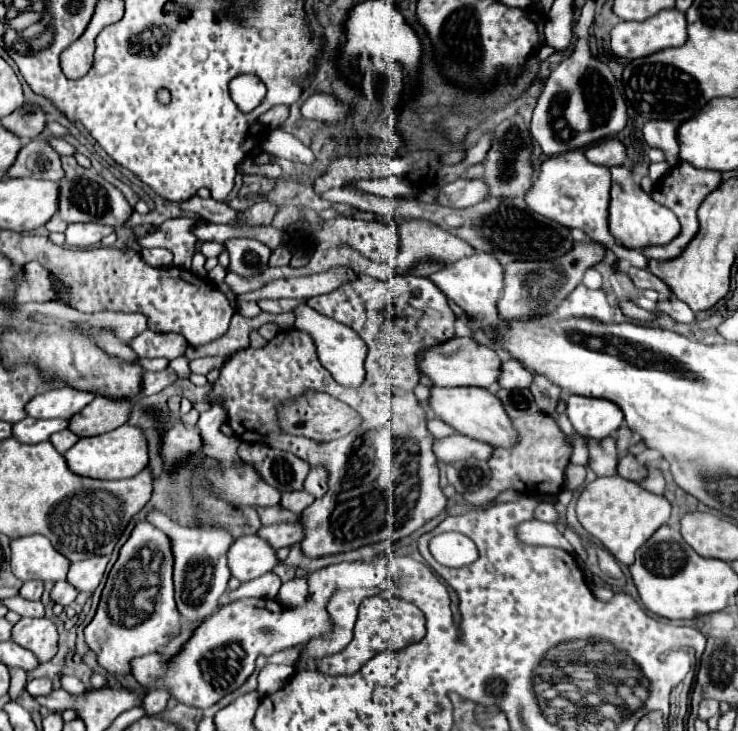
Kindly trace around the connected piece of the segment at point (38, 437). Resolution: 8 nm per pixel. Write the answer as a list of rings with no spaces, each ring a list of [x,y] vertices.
[[[23,418],[21,422],[13,424],[13,438],[17,438],[23,444],[39,444],[49,440],[51,434],[67,428],[67,420],[51,418],[51,420],[35,420],[35,418]]]

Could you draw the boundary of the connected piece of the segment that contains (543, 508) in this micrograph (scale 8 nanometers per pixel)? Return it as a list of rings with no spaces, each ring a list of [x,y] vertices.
[[[541,502],[541,504],[537,506],[535,518],[537,518],[537,520],[543,520],[543,522],[553,522],[553,524],[559,522],[559,514],[557,514],[555,506],[549,504],[549,502]]]

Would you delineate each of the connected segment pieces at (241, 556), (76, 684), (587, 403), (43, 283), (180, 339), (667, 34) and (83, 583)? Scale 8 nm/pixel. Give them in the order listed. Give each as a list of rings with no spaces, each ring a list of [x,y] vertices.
[[[241,536],[229,548],[229,570],[241,582],[249,582],[277,564],[275,550],[259,536]]]
[[[61,674],[61,688],[65,692],[71,692],[73,696],[85,692],[84,684],[79,679],[74,676],[65,676],[65,674]]]
[[[575,394],[567,398],[567,416],[575,432],[593,440],[611,436],[623,422],[623,412],[613,402]]]
[[[39,262],[25,264],[25,272],[19,278],[17,302],[53,302],[57,298],[59,292],[51,274]]]
[[[153,330],[141,332],[133,342],[131,348],[135,348],[135,354],[139,358],[167,358],[173,360],[185,352],[189,344],[185,342],[183,334],[157,334]]]
[[[677,8],[661,10],[661,14],[655,14],[653,18],[645,20],[645,22],[619,22],[611,30],[613,52],[621,58],[627,58],[627,60],[637,60],[647,54],[659,52],[663,48],[681,46],[685,40],[687,40],[687,22],[685,22],[685,14],[679,12]]]
[[[97,556],[97,558],[89,558],[83,562],[73,562],[69,566],[69,574],[67,574],[67,582],[71,586],[75,586],[79,592],[93,592],[105,572],[105,566],[109,562],[109,556]]]

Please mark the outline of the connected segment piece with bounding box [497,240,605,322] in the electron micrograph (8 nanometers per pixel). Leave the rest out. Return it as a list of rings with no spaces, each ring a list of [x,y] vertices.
[[[575,242],[569,254],[541,262],[511,262],[505,266],[505,288],[497,302],[497,310],[503,322],[515,322],[517,318],[549,316],[557,310],[559,302],[567,298],[579,284],[589,266],[595,266],[605,256],[605,244],[601,242]]]

